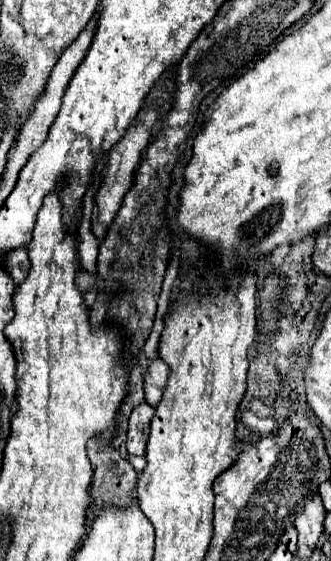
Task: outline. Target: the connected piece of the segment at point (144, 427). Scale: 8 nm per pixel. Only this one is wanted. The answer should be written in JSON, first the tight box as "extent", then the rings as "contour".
{"extent":[127,401,155,455],"contour":[[[145,401],[133,409],[133,413],[129,417],[129,429],[127,429],[127,451],[129,453],[145,455],[153,413],[155,413],[155,409],[151,405],[147,405]]]}

